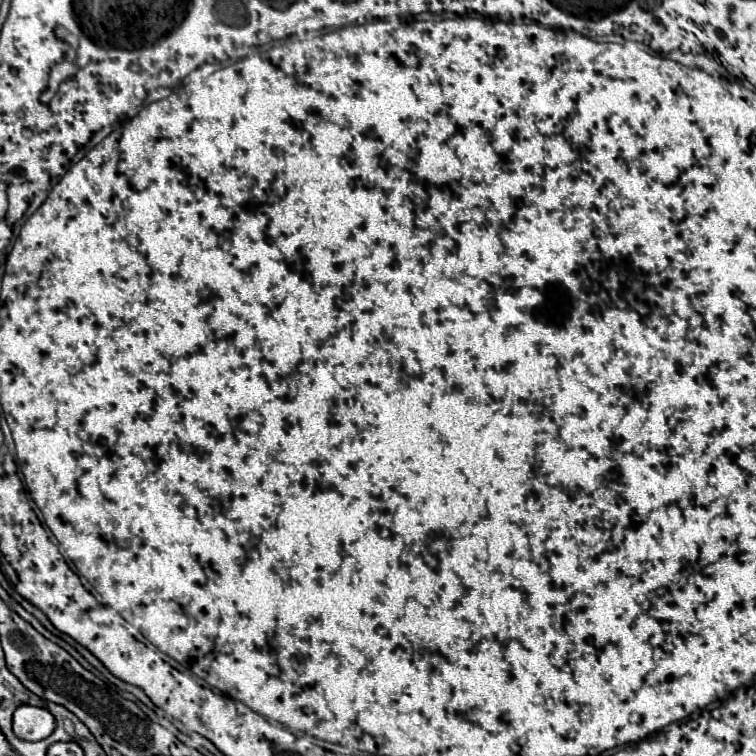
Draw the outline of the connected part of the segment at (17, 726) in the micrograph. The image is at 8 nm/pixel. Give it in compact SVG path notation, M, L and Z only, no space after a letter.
M20 705L14 711L12 719L12 729L18 739L24 741L42 741L46 739L56 727L54 717L40 707L30 707L30 705Z

